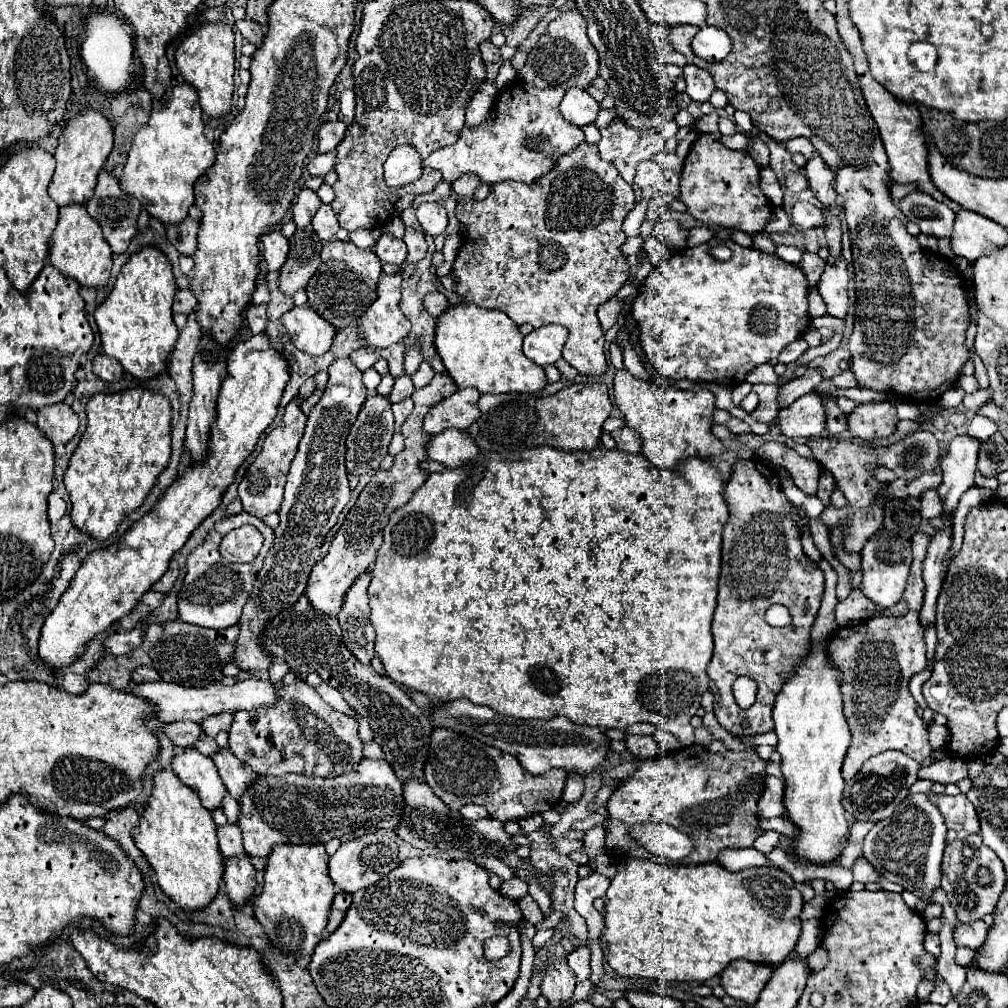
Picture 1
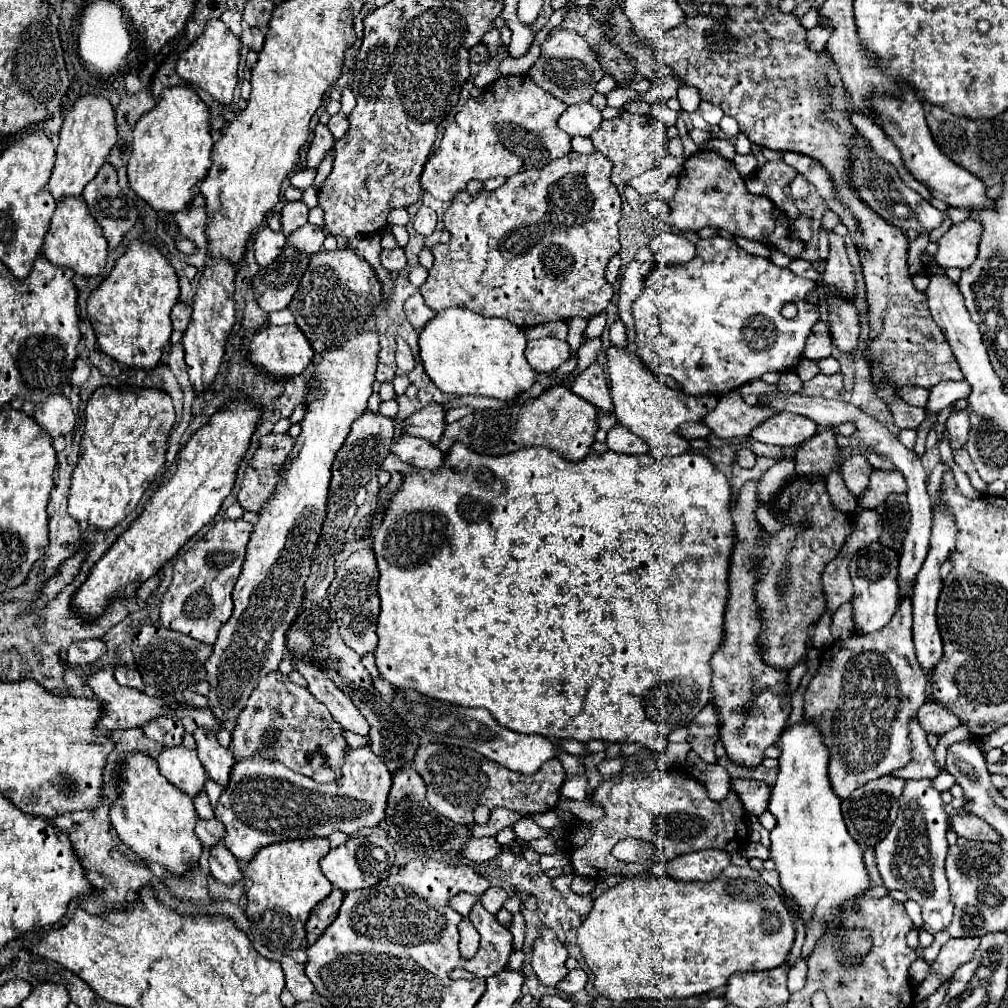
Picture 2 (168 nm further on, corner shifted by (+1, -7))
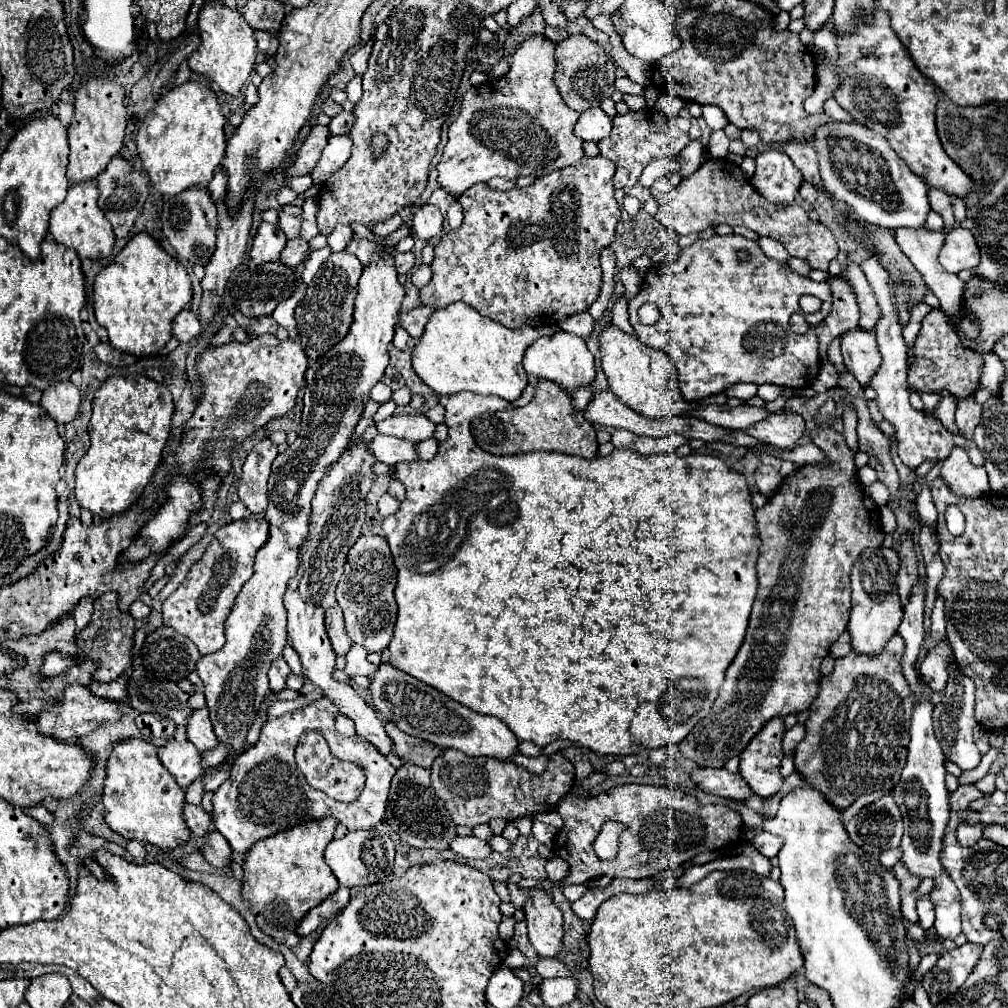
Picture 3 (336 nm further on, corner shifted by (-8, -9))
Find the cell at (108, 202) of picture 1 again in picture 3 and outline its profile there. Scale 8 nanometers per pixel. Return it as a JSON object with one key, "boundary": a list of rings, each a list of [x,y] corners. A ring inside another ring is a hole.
{"boundary":[[[114,156],[112,162],[108,164],[108,168],[96,178],[96,182],[98,182],[98,190],[100,190],[100,198],[98,198],[100,210],[104,212],[104,216],[112,224],[114,236],[116,238],[126,238],[128,232],[132,230],[136,218],[142,214],[142,204],[144,204],[144,200],[148,196],[148,180],[146,180],[146,176],[142,174],[142,170],[134,168],[122,156]]]}

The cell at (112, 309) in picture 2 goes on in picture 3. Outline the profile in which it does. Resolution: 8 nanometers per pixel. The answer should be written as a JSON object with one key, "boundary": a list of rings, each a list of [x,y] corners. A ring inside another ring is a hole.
{"boundary":[[[146,232],[136,234],[94,282],[94,314],[108,330],[110,344],[132,356],[152,356],[172,338],[174,316],[190,302],[192,286],[186,268],[164,252]]]}

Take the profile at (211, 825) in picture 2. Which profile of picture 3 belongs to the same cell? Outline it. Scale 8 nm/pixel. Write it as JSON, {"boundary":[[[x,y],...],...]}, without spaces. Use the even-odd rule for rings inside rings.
{"boundary":[[[186,804],[186,808],[184,808],[184,820],[186,820],[186,824],[188,824],[188,828],[192,830],[194,836],[206,836],[210,832],[212,816],[202,806]]]}

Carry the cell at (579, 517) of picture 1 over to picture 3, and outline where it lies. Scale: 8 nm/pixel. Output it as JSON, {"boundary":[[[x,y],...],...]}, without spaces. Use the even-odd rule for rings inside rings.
{"boundary":[[[460,392],[460,394],[452,394],[452,396],[440,396],[440,404],[446,408],[446,424],[450,428],[448,438],[444,442],[440,442],[438,454],[428,460],[428,462],[410,462],[410,464],[398,464],[396,466],[396,478],[406,486],[406,500],[400,504],[400,510],[394,516],[388,516],[382,524],[384,530],[384,538],[390,546],[392,558],[394,558],[394,566],[398,570],[398,582],[396,582],[396,604],[398,604],[398,620],[396,620],[396,628],[394,628],[394,636],[392,642],[388,646],[390,650],[390,658],[388,662],[414,676],[420,682],[426,682],[428,686],[442,690],[446,696],[450,696],[452,700],[480,712],[480,714],[490,714],[496,716],[500,720],[506,722],[506,726],[514,732],[514,736],[518,740],[530,740],[538,746],[548,746],[554,740],[570,740],[576,742],[580,746],[590,748],[596,754],[638,754],[640,746],[646,750],[652,748],[660,748],[660,746],[668,746],[668,744],[678,744],[684,736],[688,736],[688,732],[710,712],[714,700],[718,698],[720,686],[724,682],[724,672],[730,666],[730,662],[734,660],[742,640],[744,640],[744,632],[748,626],[748,616],[752,610],[752,602],[756,596],[756,558],[758,558],[758,546],[760,546],[760,538],[756,534],[756,524],[754,524],[754,506],[752,506],[752,498],[748,492],[748,484],[746,478],[732,470],[730,466],[726,466],[717,455],[700,455],[691,453],[686,457],[679,457],[676,454],[654,454],[654,456],[638,456],[636,452],[630,450],[614,450],[610,456],[596,456],[592,460],[586,458],[578,458],[578,456],[570,456],[570,454],[560,454],[560,452],[530,452],[530,454],[518,454],[518,456],[492,456],[488,452],[484,452],[482,448],[476,446],[476,442],[470,436],[470,422],[490,410],[496,408],[512,408],[510,402],[498,398],[498,396],[480,396],[480,394],[472,394],[472,392]]]}

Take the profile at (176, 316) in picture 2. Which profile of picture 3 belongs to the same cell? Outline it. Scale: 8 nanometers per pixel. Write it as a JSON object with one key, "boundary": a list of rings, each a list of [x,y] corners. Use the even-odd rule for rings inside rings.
{"boundary":[[[184,308],[174,320],[174,336],[180,342],[190,342],[198,334],[200,334],[200,322],[196,314],[190,308]]]}

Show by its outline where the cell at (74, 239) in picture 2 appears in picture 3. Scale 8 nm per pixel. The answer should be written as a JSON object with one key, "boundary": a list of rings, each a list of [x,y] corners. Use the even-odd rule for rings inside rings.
{"boundary":[[[82,182],[82,184],[74,184],[68,190],[68,196],[64,198],[64,202],[52,210],[50,216],[50,234],[52,238],[66,248],[76,250],[76,254],[84,260],[96,260],[96,258],[108,258],[112,254],[112,246],[114,246],[114,234],[112,234],[112,226],[110,222],[104,218],[102,210],[96,204],[98,200],[98,188],[96,182]]]}

